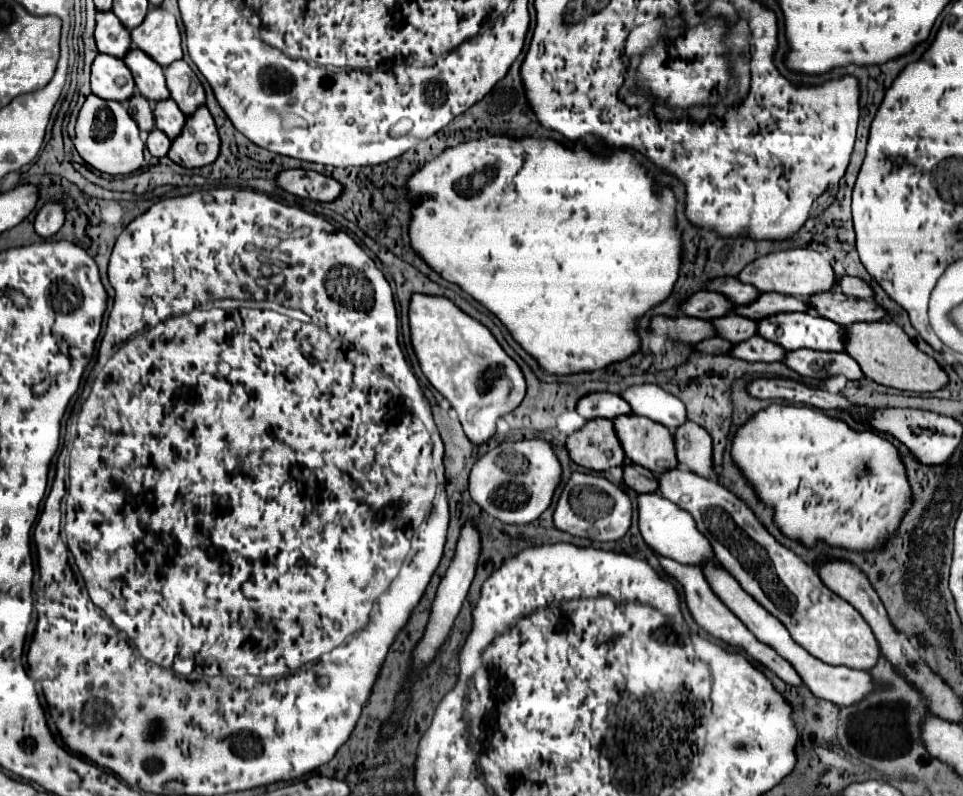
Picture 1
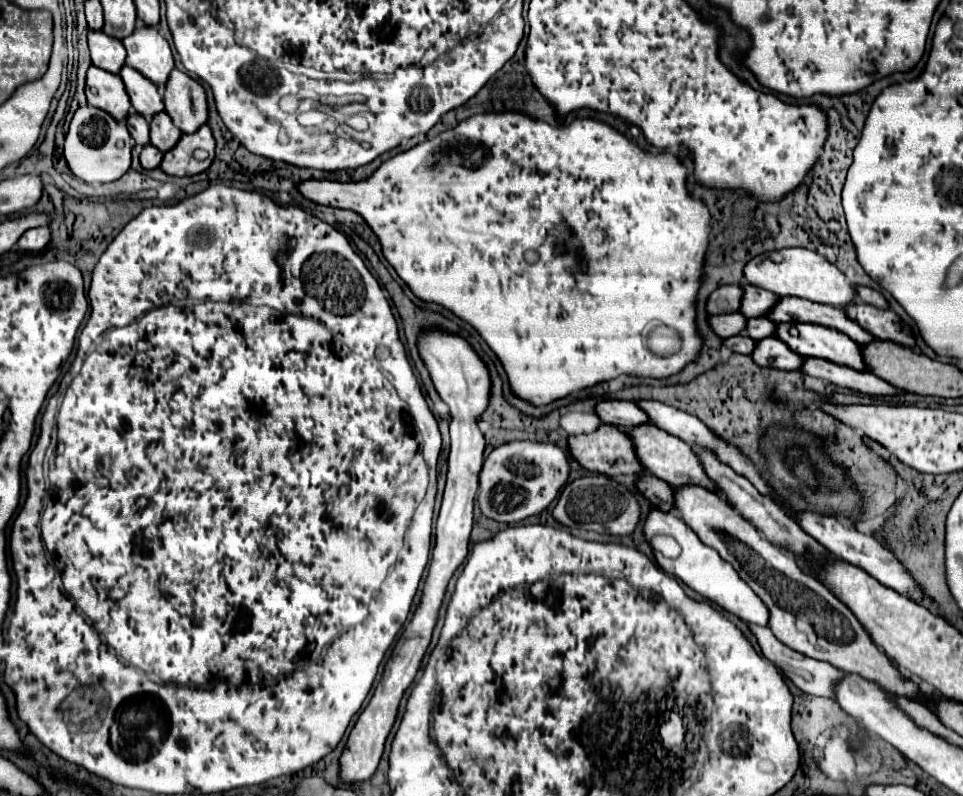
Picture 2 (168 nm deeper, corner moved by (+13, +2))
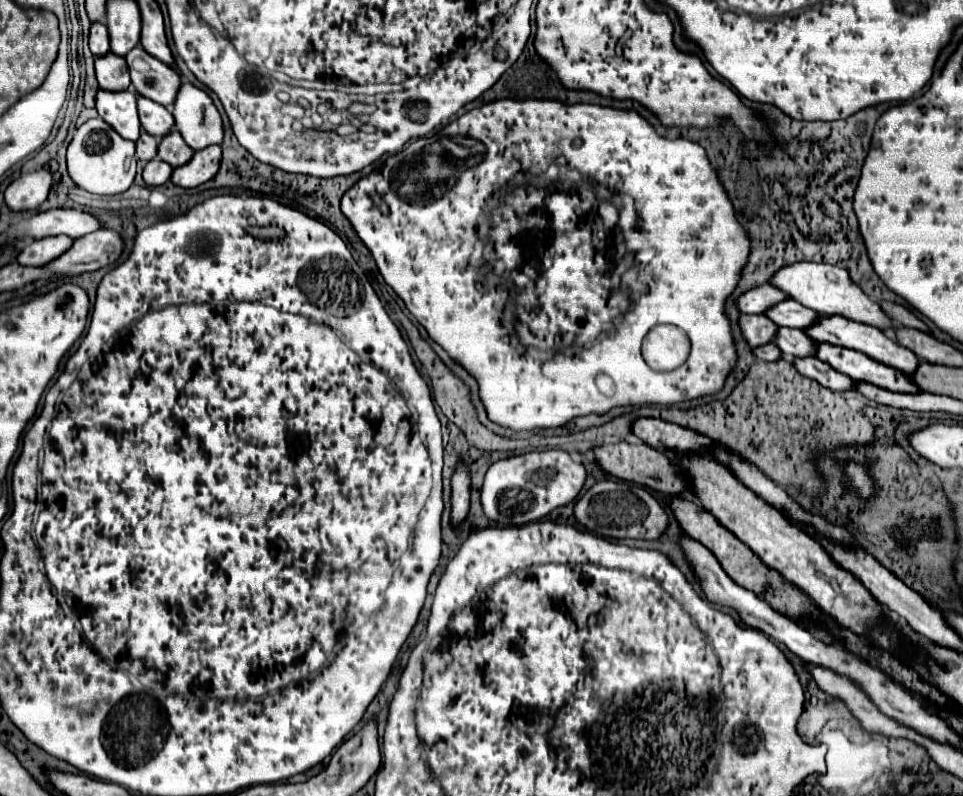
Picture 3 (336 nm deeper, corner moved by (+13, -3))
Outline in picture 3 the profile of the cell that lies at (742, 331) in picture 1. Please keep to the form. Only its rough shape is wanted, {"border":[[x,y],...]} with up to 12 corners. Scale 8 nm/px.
{"border":[[779,328],[783,356],[815,356],[815,342],[797,328]]}

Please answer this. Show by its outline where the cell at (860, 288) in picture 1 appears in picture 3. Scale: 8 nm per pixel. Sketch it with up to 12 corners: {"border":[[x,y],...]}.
{"border":[[879,302],[895,326],[927,332],[927,326],[907,308]]}

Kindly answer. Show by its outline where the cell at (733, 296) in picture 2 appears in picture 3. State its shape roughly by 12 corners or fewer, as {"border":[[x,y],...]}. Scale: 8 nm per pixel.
{"border":[[771,284],[737,298],[743,314],[763,314],[789,296]]}

